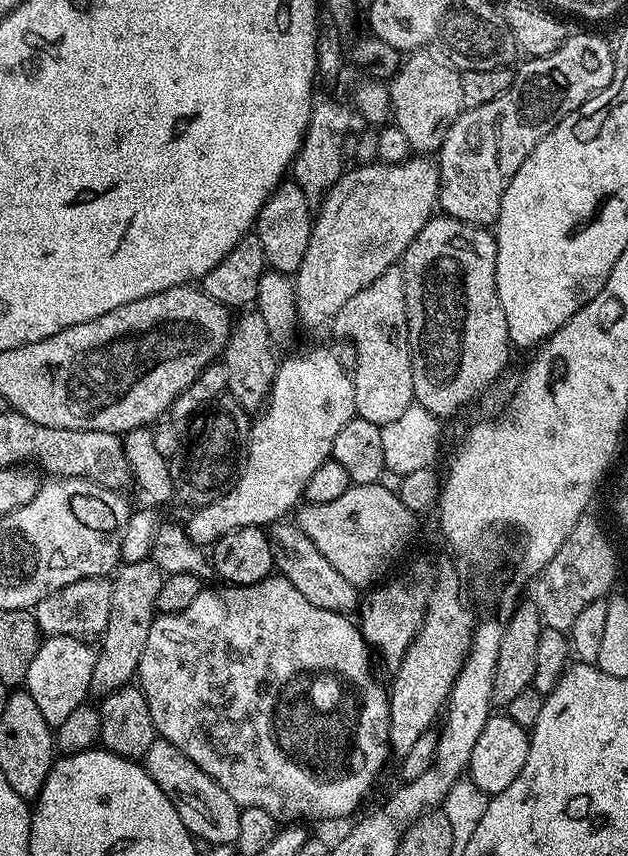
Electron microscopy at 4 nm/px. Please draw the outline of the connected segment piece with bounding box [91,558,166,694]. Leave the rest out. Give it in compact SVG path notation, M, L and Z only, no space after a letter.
M151 558L142 562L124 564L115 573L110 598L110 618L99 641L101 644L98 644L94 662L91 689L93 693L107 694L115 688L123 688L133 683L134 677L140 670L142 649L145 648L146 638L150 635L150 626L158 615L156 607L158 590L162 590L165 575Z

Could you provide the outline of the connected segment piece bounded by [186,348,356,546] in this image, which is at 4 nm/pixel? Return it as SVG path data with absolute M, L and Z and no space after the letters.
M312 348L309 352L304 352L301 356L288 356L279 361L276 365L276 377L272 383L272 389L268 395L268 403L264 405L262 411L255 417L254 423L250 428L248 437L248 457L244 463L244 472L238 478L238 482L229 492L222 494L222 498L218 498L209 504L199 505L195 509L196 512L189 518L186 523L186 531L188 538L193 540L195 544L201 546L211 546L216 543L218 538L222 538L222 534L230 534L230 530L238 530L242 526L271 526L277 522L283 521L288 511L295 509L297 505L304 500L304 491L306 490L306 482L310 482L310 477L314 475L314 470L318 470L318 466L322 466L322 462L329 460L334 446L334 438L338 438L338 430L342 430L342 426L346 426L346 422L350 422L356 416L356 407L354 406L354 386L349 369L341 363L339 355L335 351L333 353L328 348Z

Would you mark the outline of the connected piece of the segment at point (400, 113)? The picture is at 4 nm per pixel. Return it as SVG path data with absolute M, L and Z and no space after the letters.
M428 50L411 53L392 75L388 84L391 119L394 126L406 134L413 153L432 154L439 150L452 123L465 111L460 77L457 69Z

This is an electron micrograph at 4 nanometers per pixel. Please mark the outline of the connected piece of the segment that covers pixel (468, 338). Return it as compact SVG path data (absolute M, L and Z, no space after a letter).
M443 214L433 215L422 226L422 230L410 242L402 257L404 269L404 285L406 286L406 318L408 319L408 345L412 355L412 377L414 378L415 403L426 406L430 414L441 418L447 418L455 414L459 408L464 408L479 392L488 388L488 383L500 372L500 367L508 360L508 327L506 326L506 314L502 314L502 302L498 302L498 286L496 285L496 238L487 227L479 224L467 224L456 220L453 216Z

